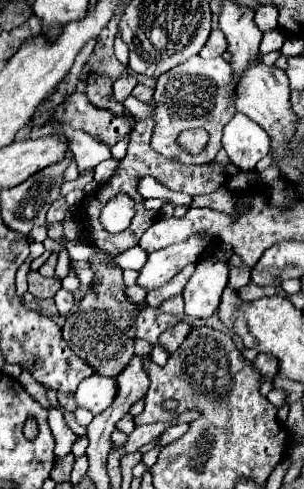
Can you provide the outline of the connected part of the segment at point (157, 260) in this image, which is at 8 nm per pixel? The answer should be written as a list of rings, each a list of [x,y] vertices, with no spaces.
[[[191,235],[187,241],[159,249],[149,255],[145,267],[139,273],[137,283],[145,289],[157,289],[165,285],[173,275],[177,275],[185,265],[197,263],[207,257],[211,247],[211,239],[203,235]]]

